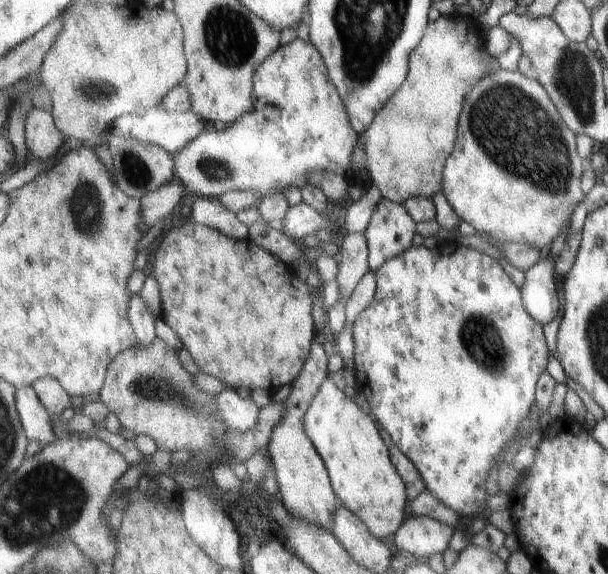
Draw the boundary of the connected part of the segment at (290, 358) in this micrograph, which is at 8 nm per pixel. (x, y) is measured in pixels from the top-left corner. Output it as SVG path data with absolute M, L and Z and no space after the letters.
M187 218L182 225L176 223L167 229L159 237L158 246L154 248L149 259L147 268L160 285L162 314L164 319L180 334L184 345L199 363L201 370L212 373L219 380L225 381L232 389L238 387L248 387L248 389L265 389L272 393L278 389L294 383L294 380L303 371L304 364L311 356L311 347L318 334L316 323L312 319L312 299L314 290L310 287L285 261L282 261L275 254L271 254L267 249L256 245L250 238L246 240L236 240L228 237L220 230L201 224L192 218Z

